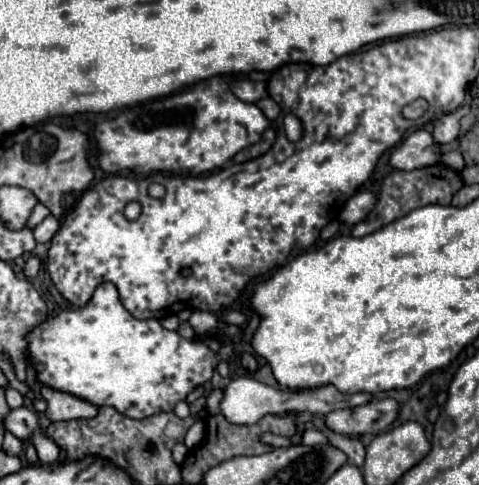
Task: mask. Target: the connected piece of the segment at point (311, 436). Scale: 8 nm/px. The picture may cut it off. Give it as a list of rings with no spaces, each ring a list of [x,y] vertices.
[[[308,429],[308,431],[302,433],[302,443],[304,443],[304,445],[328,445],[328,439],[326,439],[326,435],[322,435],[320,431]]]

